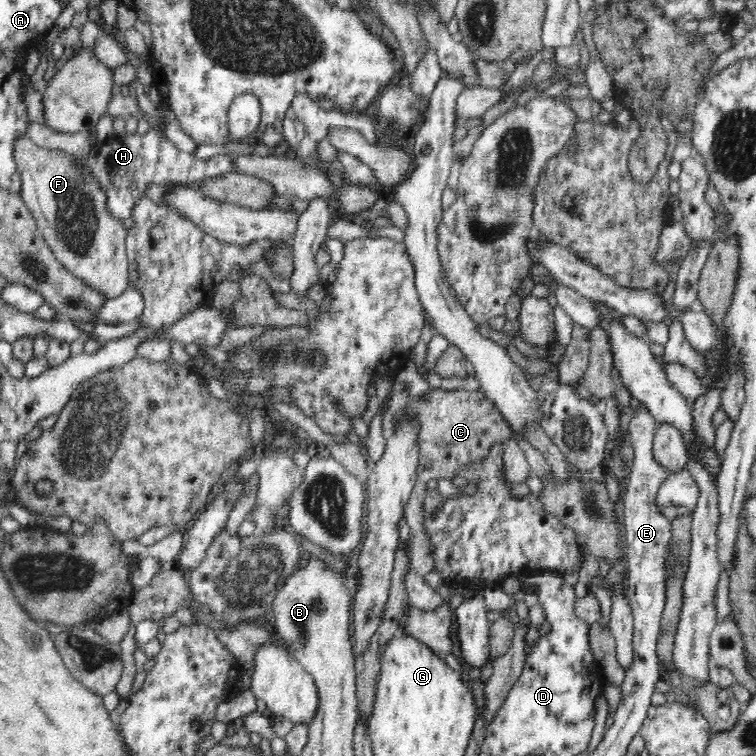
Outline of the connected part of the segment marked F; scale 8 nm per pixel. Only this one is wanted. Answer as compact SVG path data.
M28 136L18 138L14 158L22 175L19 193L55 257L104 297L113 299L130 288L126 227L106 210L106 193L98 189L98 182L75 170L72 155L40 148Z

